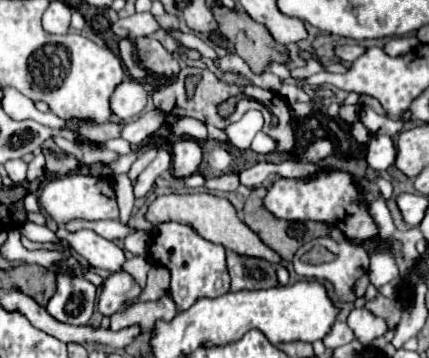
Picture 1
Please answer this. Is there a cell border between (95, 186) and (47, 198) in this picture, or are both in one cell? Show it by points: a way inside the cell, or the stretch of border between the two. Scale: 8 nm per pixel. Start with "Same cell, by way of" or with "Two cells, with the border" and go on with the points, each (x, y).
Same cell, by way of (73, 206)

